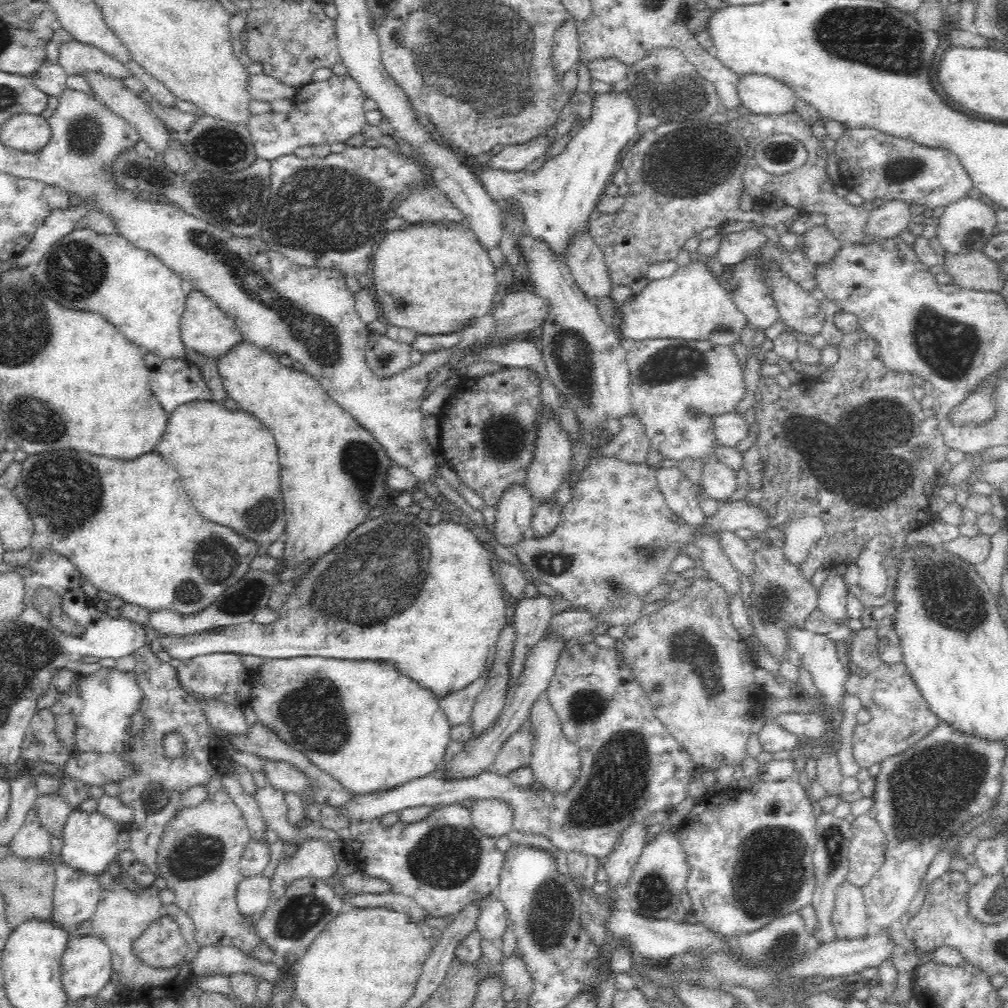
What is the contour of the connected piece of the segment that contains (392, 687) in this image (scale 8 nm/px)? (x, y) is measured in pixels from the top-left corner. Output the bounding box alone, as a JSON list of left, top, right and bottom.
[245,656,452,796]

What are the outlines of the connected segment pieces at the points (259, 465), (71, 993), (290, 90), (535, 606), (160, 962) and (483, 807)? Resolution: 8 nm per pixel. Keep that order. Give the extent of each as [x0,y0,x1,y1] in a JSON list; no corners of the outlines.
[[158,400,285,546],[61,936,112,1000],[244,73,297,103],[512,592,555,675],[132,916,187,968],[469,799,516,840]]

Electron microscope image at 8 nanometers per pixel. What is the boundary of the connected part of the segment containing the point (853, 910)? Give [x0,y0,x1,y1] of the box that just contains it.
[831,877,867,938]

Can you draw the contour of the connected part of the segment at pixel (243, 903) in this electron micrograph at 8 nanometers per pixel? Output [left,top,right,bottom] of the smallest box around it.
[236,874,271,917]

